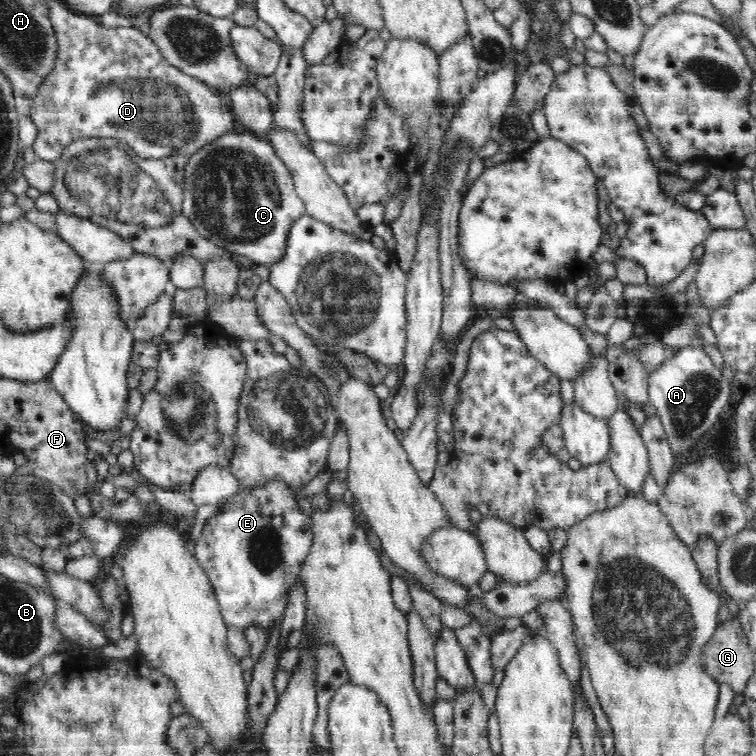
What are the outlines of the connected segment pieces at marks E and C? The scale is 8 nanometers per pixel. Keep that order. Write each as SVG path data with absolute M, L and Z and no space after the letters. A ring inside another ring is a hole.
M283 480L265 482L264 486L238 491L224 512L206 519L201 535L194 543L196 559L210 578L226 626L246 630L248 626L258 624L267 635L275 626L280 626L288 602L288 589L295 584L314 538L312 521L300 511L297 495L297 490Z
M243 129L228 131L189 155L183 181L182 211L206 241L231 254L247 256L252 262L271 265L285 253L288 231L293 222L307 214L299 199L290 171L276 156L273 146L263 135Z

